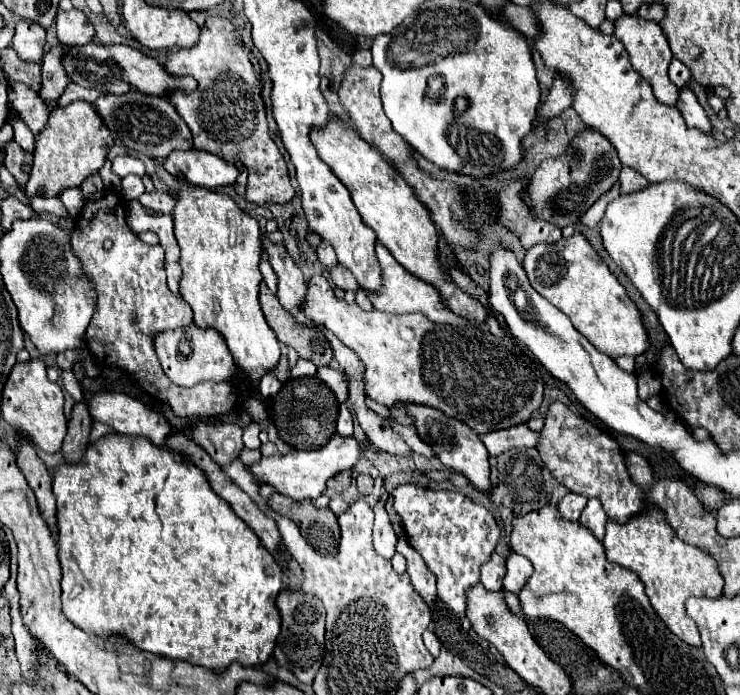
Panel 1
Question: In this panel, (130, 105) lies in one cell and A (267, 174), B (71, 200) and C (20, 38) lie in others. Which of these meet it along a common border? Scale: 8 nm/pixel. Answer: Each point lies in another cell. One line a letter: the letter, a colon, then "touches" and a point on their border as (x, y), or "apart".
A: touches (184, 121)
B: apart
C: apart

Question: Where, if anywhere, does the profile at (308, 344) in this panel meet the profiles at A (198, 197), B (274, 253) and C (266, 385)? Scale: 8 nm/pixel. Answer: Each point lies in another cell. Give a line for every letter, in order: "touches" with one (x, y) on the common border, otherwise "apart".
A: touches (264, 315)
B: touches (290, 312)
C: apart

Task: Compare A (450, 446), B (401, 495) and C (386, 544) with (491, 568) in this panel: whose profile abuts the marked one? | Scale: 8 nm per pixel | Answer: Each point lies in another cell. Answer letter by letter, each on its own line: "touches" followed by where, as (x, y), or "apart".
A: apart
B: touches (482, 565)
C: apart

